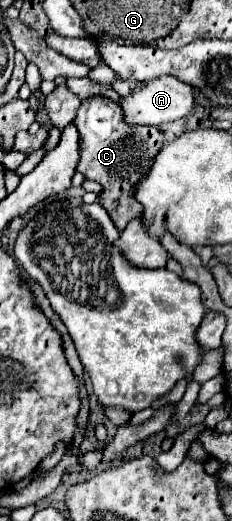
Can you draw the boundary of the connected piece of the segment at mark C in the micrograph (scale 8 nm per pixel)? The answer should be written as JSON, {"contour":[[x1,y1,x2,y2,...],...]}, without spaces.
{"contour":[[102,96,84,100,74,124,82,138,80,162,76,170,82,172,88,180,96,180,104,186,100,204,106,208,116,228,122,232,134,216,142,218,142,212,140,212,142,206,134,200,134,186,144,178,154,156,162,148,164,134,154,126,148,126,148,128,128,126,122,120,120,106]]}

